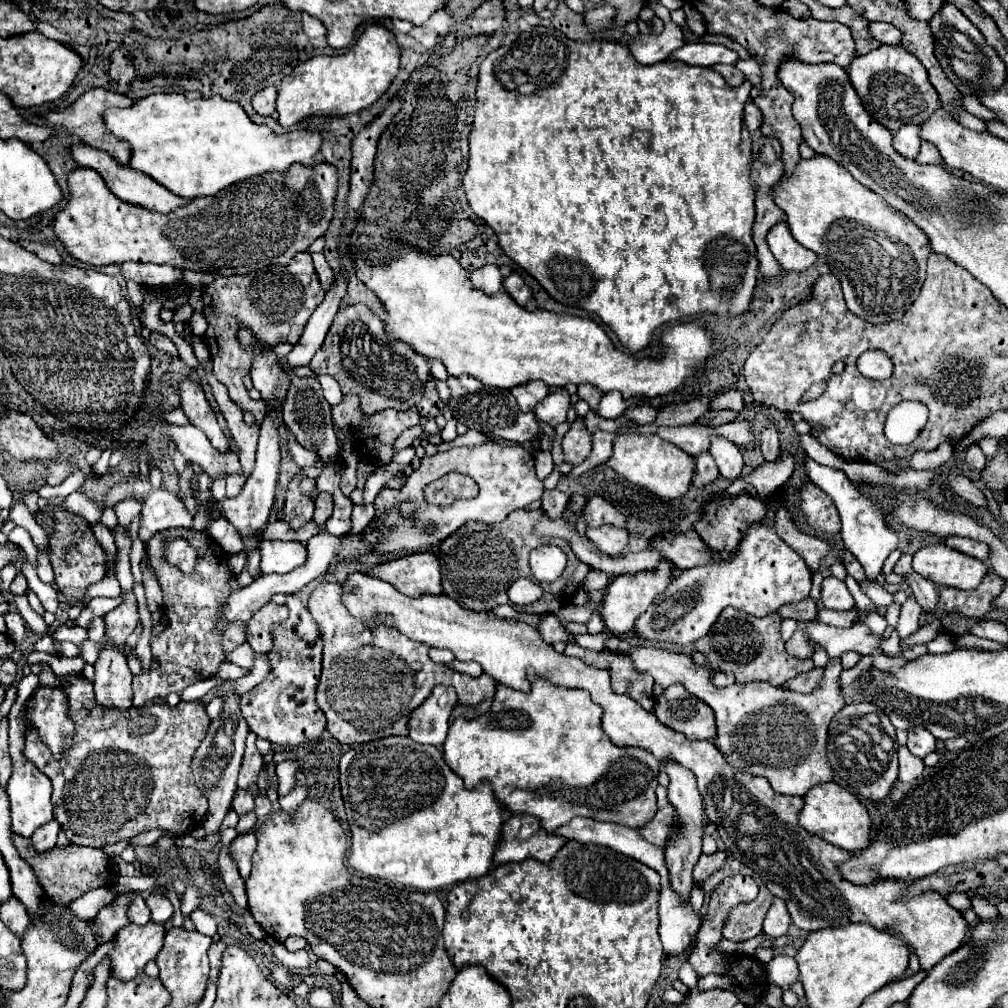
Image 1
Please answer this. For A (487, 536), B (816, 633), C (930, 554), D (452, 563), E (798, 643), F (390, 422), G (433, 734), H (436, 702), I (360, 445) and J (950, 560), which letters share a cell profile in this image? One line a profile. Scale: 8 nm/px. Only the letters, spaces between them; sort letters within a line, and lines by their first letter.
A D
B
C J
E
F I
G H

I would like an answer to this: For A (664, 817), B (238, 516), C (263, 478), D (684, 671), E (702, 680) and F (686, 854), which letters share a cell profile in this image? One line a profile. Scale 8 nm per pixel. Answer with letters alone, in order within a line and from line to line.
A
B C
D E
F

